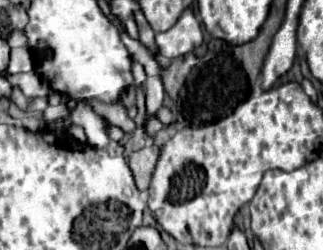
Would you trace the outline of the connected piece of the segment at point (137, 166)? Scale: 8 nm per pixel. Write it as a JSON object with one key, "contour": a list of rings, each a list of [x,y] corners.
{"contour":[[[152,146],[152,148],[142,148],[138,152],[132,152],[128,156],[128,164],[130,164],[130,170],[134,174],[138,190],[148,190],[154,166],[158,162],[158,154],[160,152],[156,150],[156,146]]]}

